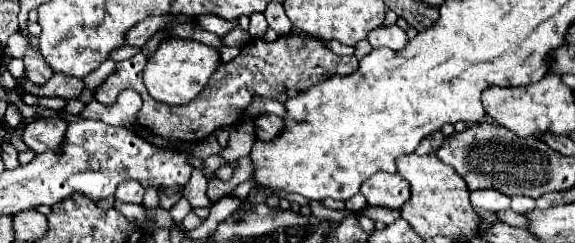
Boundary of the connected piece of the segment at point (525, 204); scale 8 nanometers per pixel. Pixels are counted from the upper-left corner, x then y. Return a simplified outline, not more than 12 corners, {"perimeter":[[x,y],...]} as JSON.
{"perimeter":[[513,196],[511,208],[525,214],[535,208],[533,198]]}

